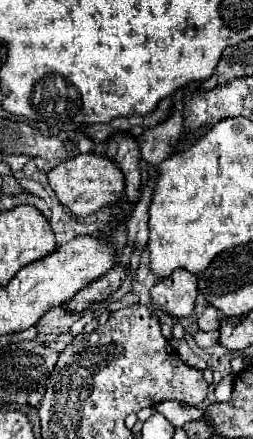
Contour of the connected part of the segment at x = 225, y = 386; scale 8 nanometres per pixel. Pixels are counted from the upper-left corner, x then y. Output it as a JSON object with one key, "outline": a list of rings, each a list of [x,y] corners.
{"outline":[[[226,376],[216,388],[214,388],[214,396],[216,402],[228,402],[230,400],[230,392],[232,392],[232,376]]]}

